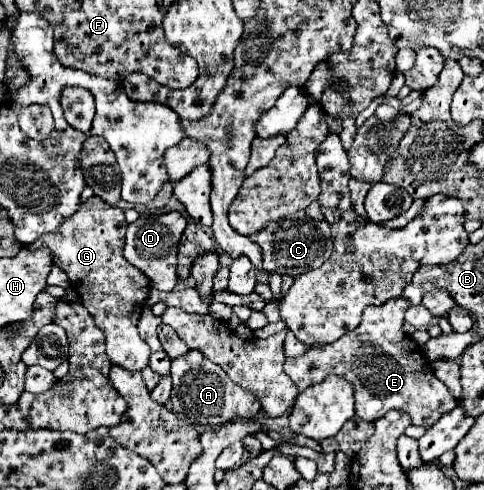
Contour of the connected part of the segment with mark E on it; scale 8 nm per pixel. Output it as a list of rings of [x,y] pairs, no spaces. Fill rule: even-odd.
[[[403,297],[389,299],[387,303],[383,303],[379,307],[367,307],[363,311],[363,319],[361,319],[359,327],[355,327],[347,335],[339,337],[335,343],[329,343],[327,347],[309,347],[307,353],[303,353],[295,359],[287,359],[285,373],[291,377],[291,381],[297,385],[299,391],[305,391],[307,387],[311,387],[315,383],[321,383],[325,379],[325,373],[335,373],[335,375],[347,379],[355,387],[355,413],[363,421],[375,421],[375,419],[383,417],[387,411],[399,409],[411,417],[413,425],[431,427],[443,413],[449,413],[451,409],[455,409],[457,401],[451,395],[451,391],[433,375],[429,361],[423,359],[421,347],[415,345],[415,341],[403,333],[403,329],[401,329],[403,315],[409,307],[411,305]],[[421,389],[425,391],[425,395],[417,395],[417,391],[421,391]]]

